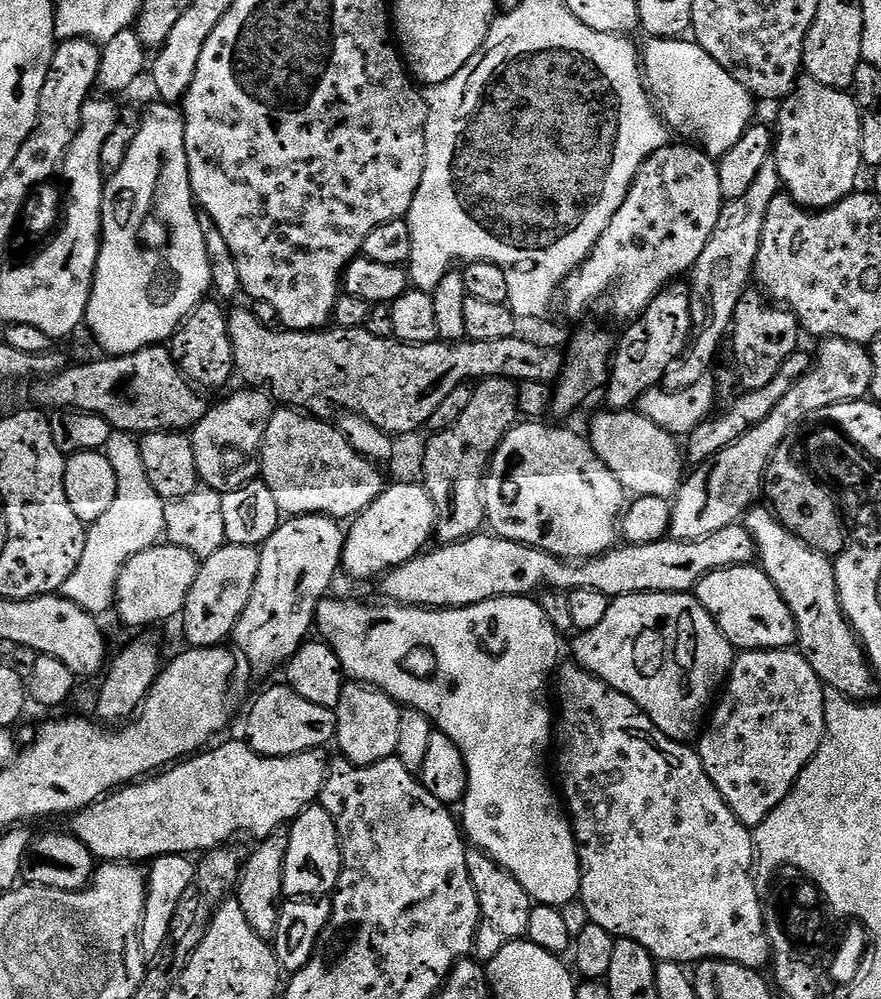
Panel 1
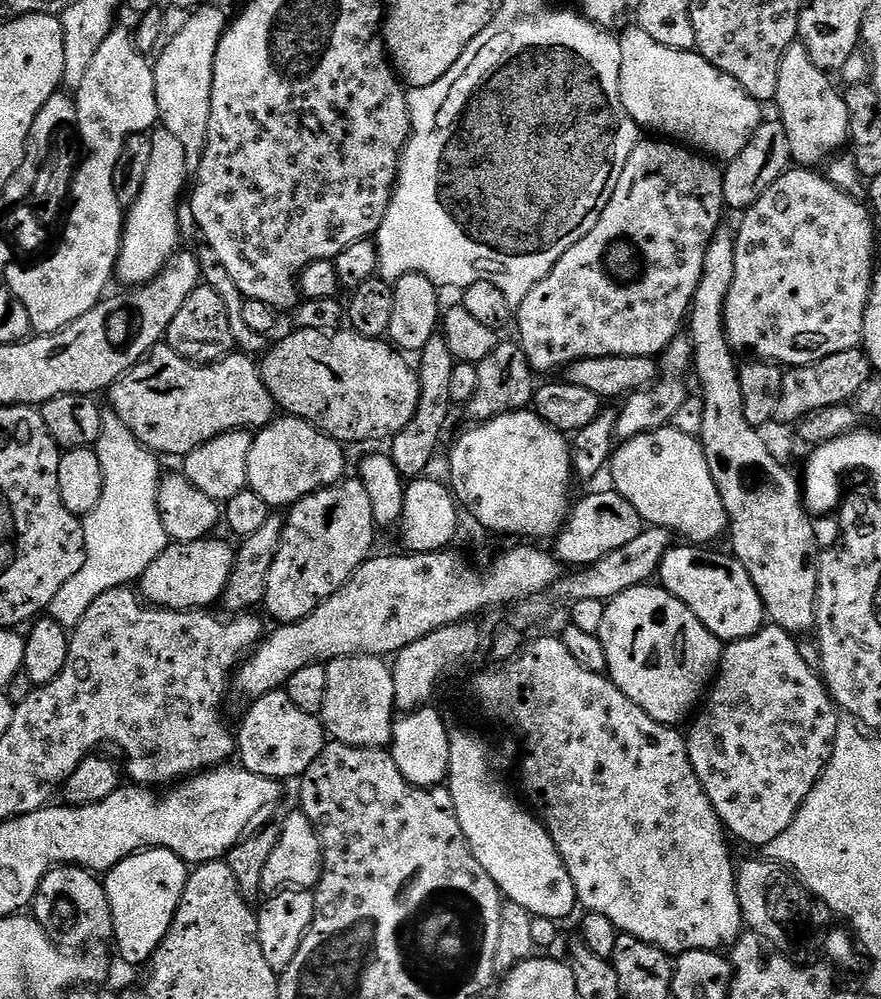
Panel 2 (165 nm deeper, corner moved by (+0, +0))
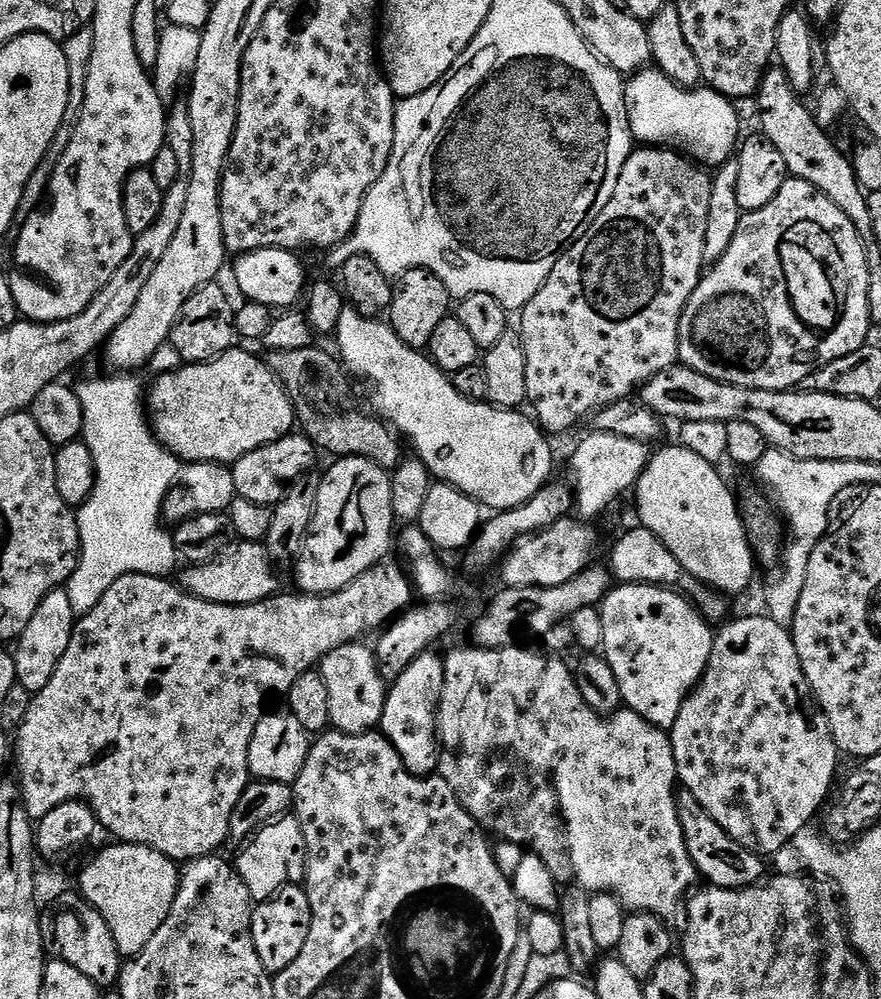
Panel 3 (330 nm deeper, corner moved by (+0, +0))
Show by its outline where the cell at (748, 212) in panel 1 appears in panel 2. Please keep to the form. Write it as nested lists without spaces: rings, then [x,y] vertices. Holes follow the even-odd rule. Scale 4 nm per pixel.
[[[681,334],[672,341],[670,347],[659,357],[658,368],[662,375],[655,382],[638,392],[631,393],[618,408],[616,417],[616,438],[623,442],[642,434],[643,432],[657,432],[660,428],[669,427],[678,414],[682,402],[686,402],[690,389],[684,385],[684,375],[693,371],[692,341],[687,335]]]

